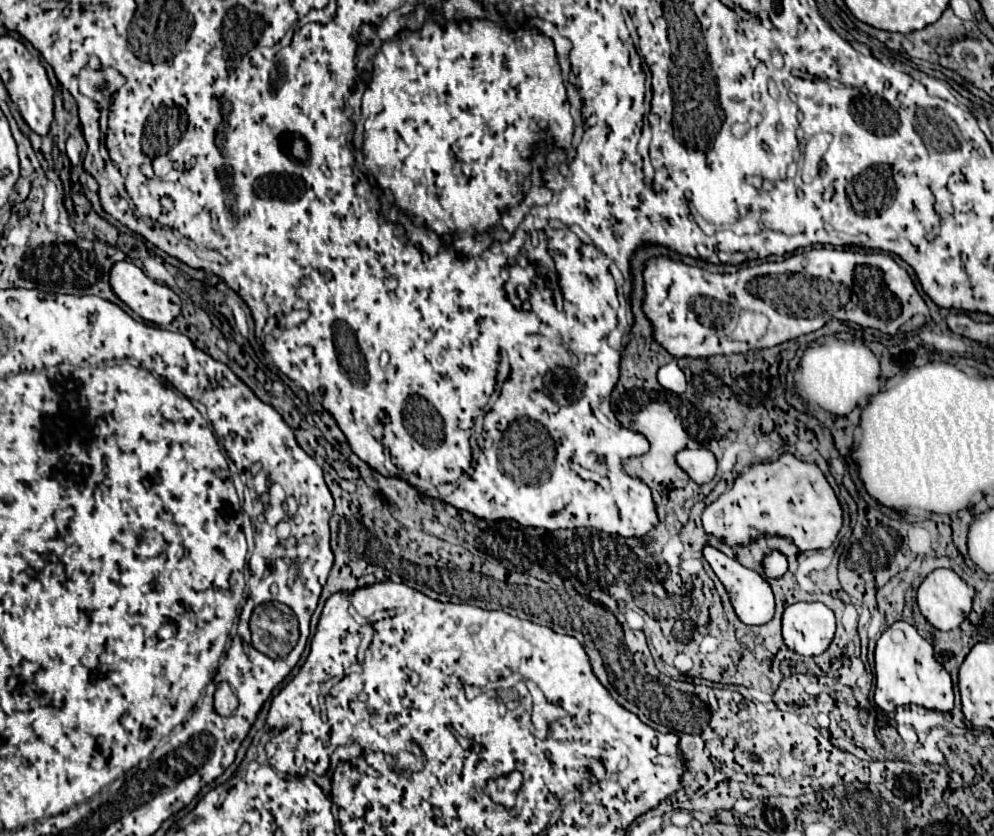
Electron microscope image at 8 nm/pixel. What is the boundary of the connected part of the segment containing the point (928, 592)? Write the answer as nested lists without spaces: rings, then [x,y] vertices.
[[[936,569],[918,587],[918,607],[936,629],[950,631],[970,615],[974,593],[952,569]]]

